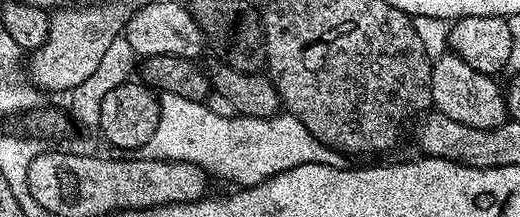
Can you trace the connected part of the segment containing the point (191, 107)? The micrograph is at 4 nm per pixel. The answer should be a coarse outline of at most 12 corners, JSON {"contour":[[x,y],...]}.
{"contour":[[172,93],[145,157],[240,188],[343,153],[292,113],[229,113]]}

